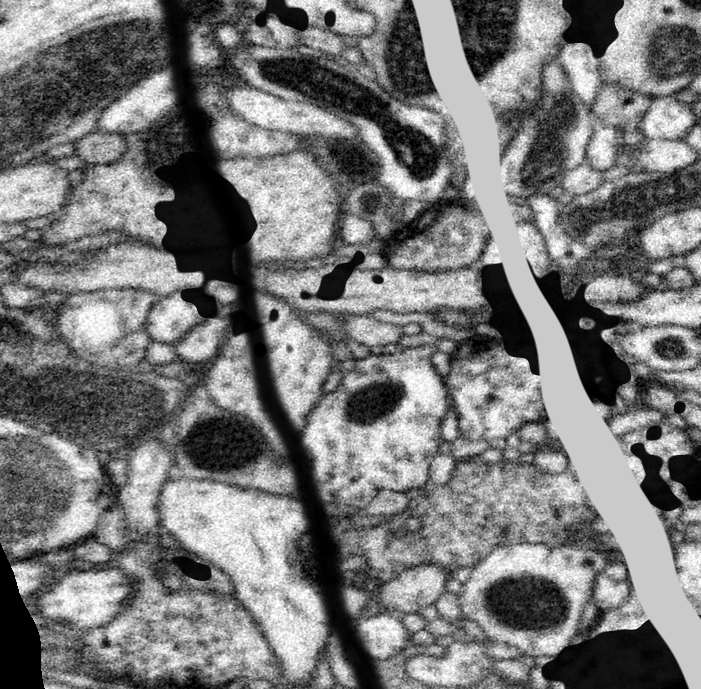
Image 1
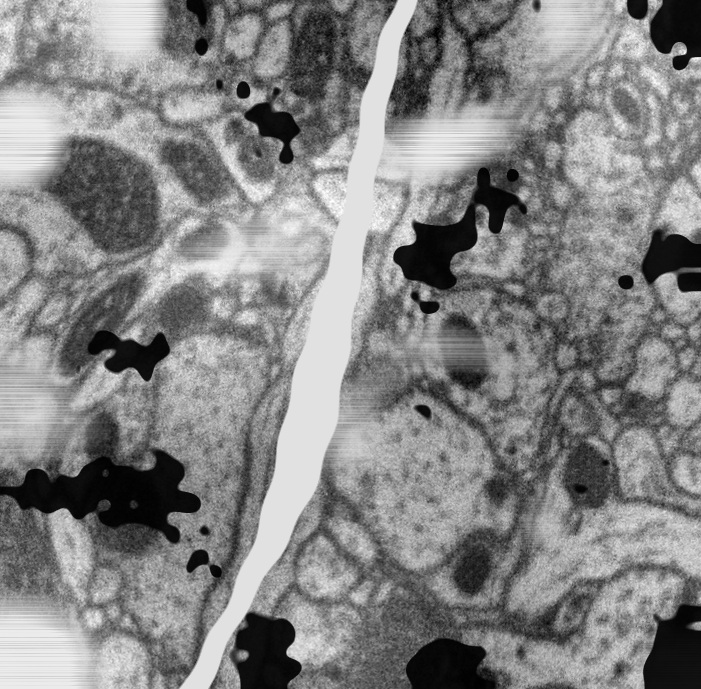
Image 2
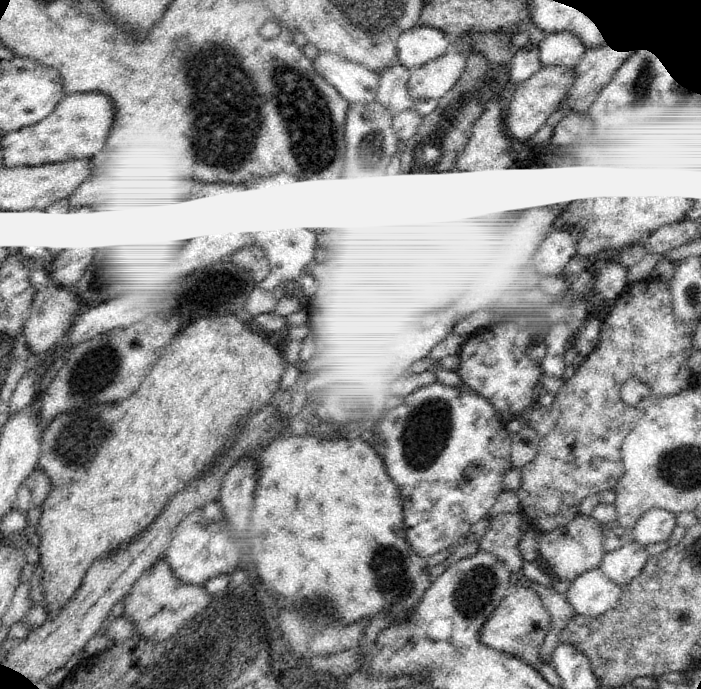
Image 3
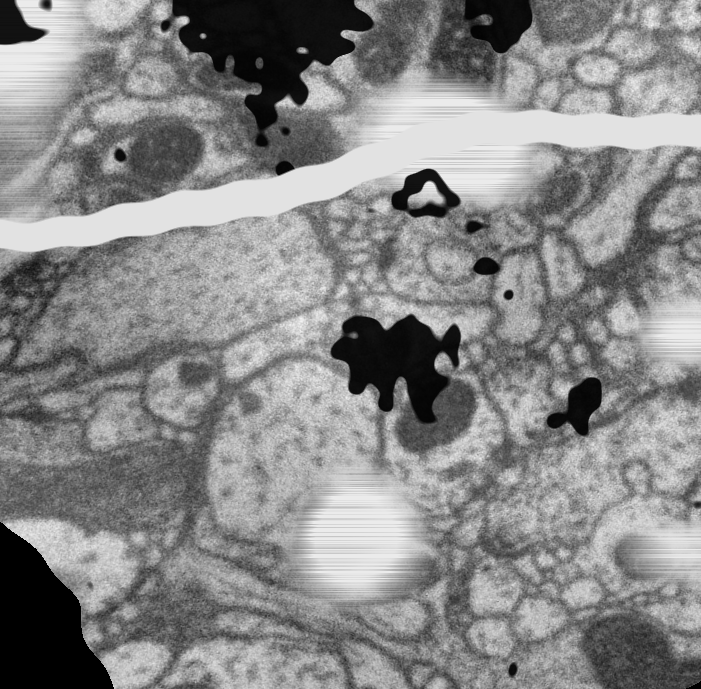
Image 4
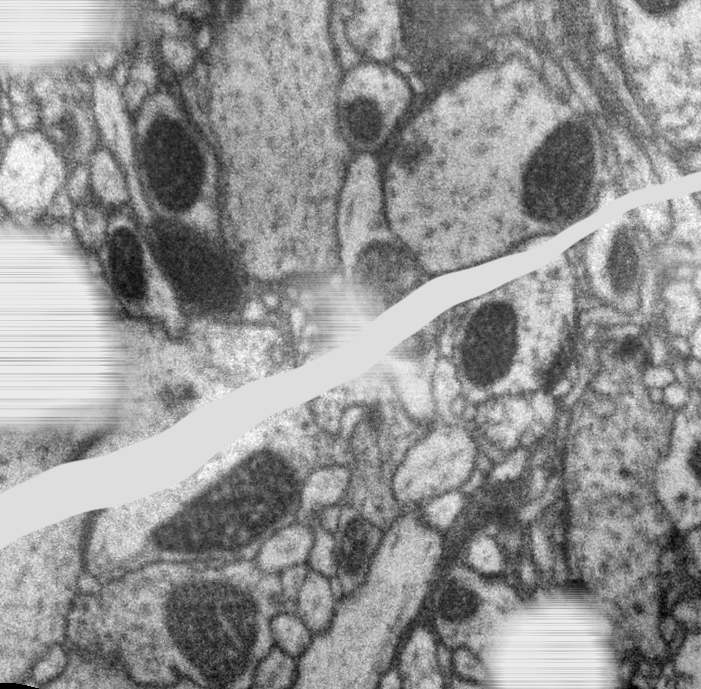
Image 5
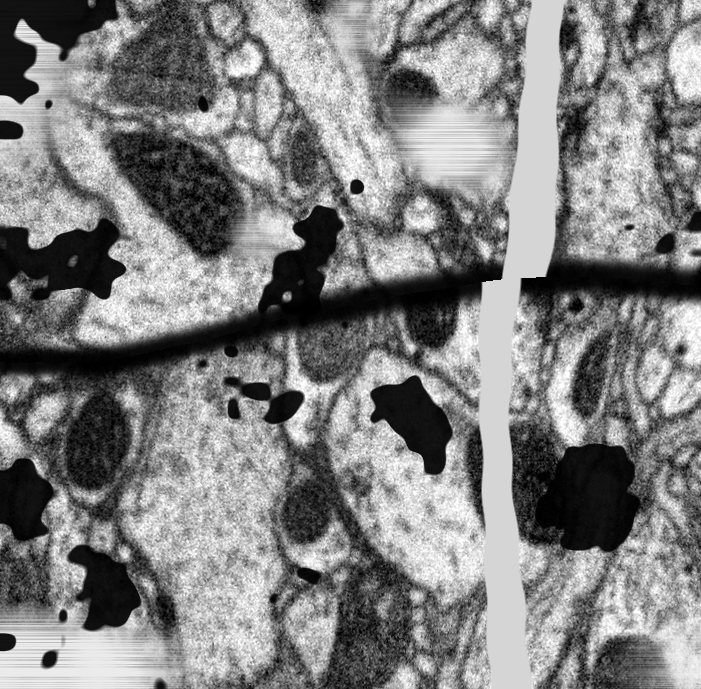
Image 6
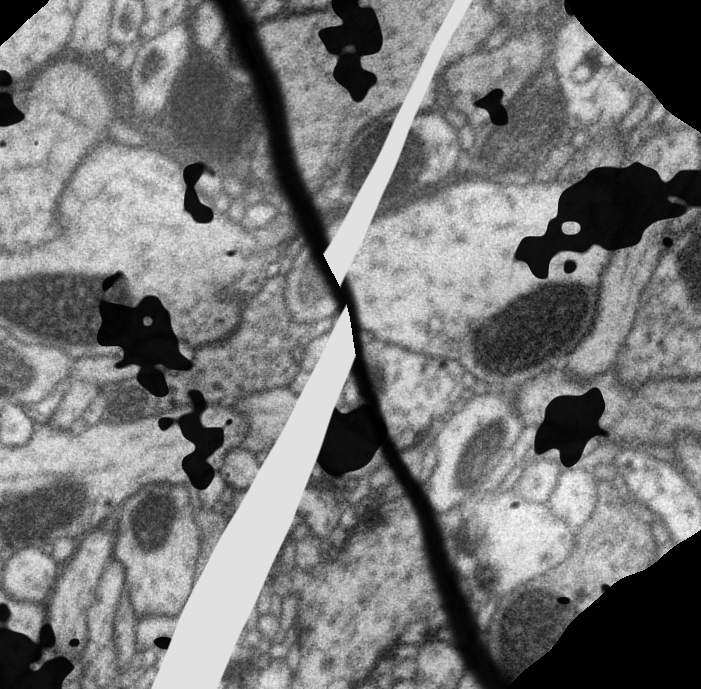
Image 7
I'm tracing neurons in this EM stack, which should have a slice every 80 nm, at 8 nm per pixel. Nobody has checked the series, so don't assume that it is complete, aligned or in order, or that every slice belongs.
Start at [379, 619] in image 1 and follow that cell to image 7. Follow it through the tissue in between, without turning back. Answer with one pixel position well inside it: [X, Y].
[573, 498]

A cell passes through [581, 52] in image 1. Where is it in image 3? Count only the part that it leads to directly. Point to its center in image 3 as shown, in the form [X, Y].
[356, 83]

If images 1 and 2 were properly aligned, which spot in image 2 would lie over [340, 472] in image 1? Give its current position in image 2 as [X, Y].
[522, 399]

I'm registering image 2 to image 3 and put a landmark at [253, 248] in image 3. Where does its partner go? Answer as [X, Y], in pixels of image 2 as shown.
[186, 268]

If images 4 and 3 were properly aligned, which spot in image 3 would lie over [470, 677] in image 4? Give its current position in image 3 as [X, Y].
[592, 641]

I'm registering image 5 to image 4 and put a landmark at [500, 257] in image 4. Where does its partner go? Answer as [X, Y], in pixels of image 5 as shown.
[383, 471]

